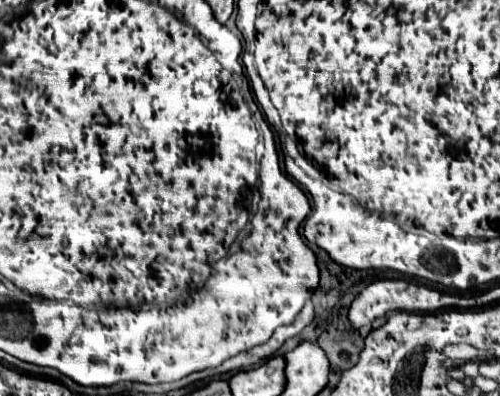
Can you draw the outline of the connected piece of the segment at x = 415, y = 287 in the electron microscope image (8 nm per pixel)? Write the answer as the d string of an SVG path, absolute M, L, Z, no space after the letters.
M375 280L371 282L363 292L359 292L349 308L349 320L355 328L363 328L369 326L373 320L385 316L391 310L407 310L407 312L435 312L439 308L471 308L467 302L475 302L473 308L481 306L477 302L477 298L465 298L465 296L449 296L449 294L441 294L433 288L427 288L423 284L411 284L405 280Z

